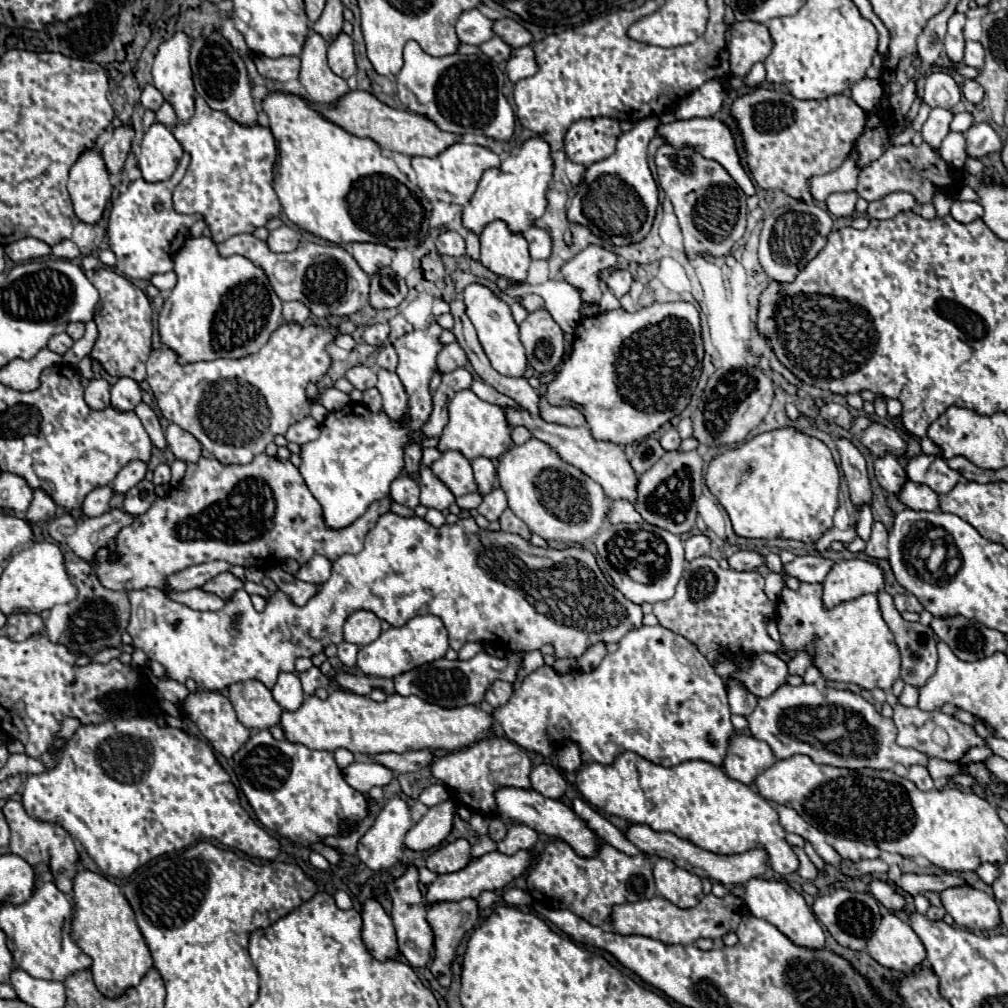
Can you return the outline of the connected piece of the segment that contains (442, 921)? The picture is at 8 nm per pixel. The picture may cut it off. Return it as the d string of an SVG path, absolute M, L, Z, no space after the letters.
M475 899L435 903L427 909L427 921L435 935L435 957L431 973L443 987L451 985L451 961L463 935L469 933L479 919L479 907Z

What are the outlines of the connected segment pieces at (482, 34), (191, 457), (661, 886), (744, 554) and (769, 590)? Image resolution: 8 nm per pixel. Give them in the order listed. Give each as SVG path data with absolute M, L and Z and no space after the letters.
M477 9L465 11L459 17L455 29L457 29L459 41L461 43L471 43L471 45L481 45L481 43L489 41L495 35L493 33L493 21Z
M169 423L165 437L167 437L169 449L177 459L195 463L201 457L201 443L191 433L185 433L185 429L181 429L179 425Z
M657 859L653 865L657 891L681 909L695 907L701 899L701 879L669 859Z
M739 551L731 555L727 561L729 561L729 567L735 571L753 571L763 565L763 557L753 551Z
M769 573L765 577L765 595L771 601L777 601L777 597L781 595L781 589L783 589L783 577L779 573Z

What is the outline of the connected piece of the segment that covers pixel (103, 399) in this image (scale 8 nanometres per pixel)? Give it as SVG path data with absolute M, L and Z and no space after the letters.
M93 379L89 387L85 389L85 403L95 409L107 409L109 407L109 383L105 379Z

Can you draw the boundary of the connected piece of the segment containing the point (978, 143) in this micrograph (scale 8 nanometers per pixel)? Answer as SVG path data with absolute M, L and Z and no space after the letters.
M989 123L971 125L971 129L965 133L965 141L967 141L967 155L973 159L981 159L987 153L1001 149L1001 137L993 131Z

